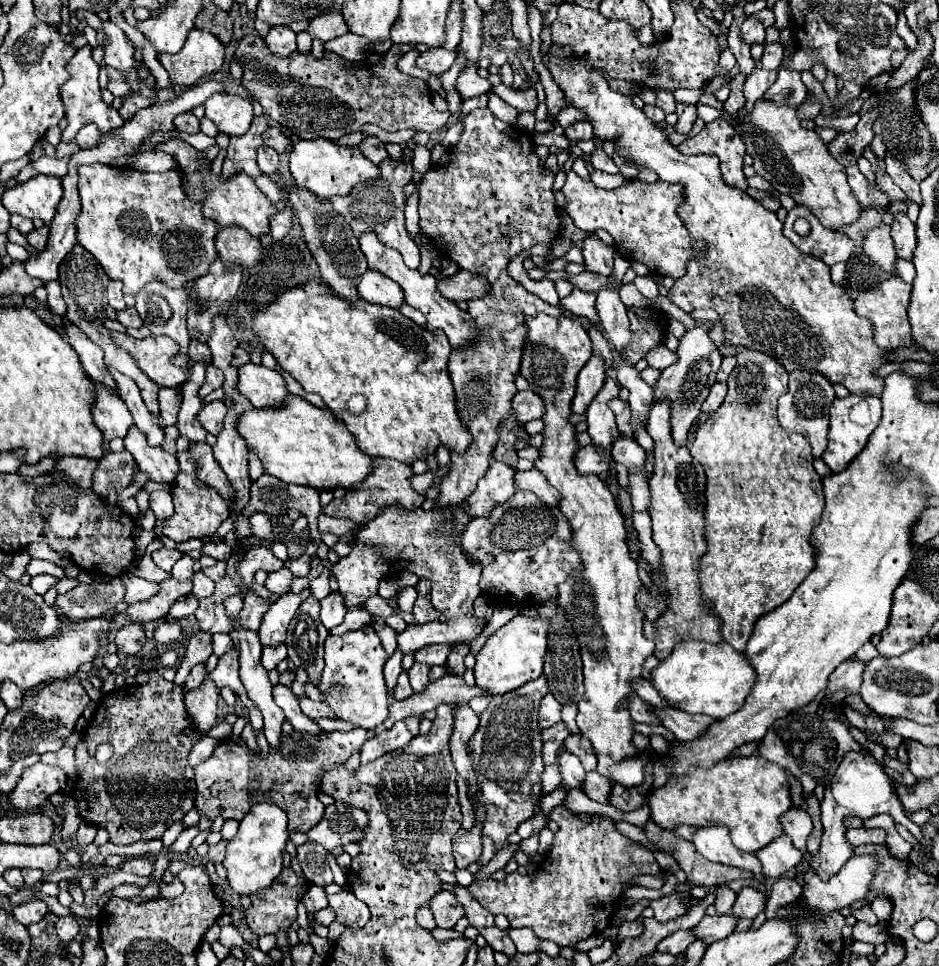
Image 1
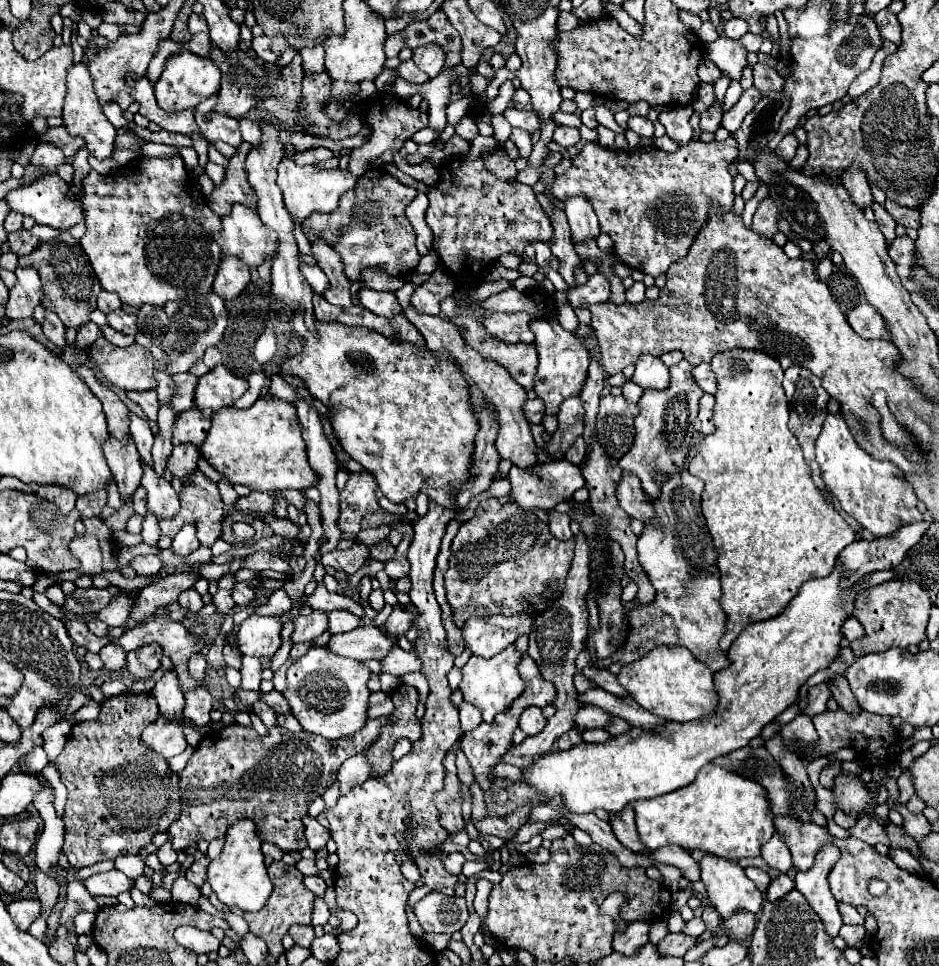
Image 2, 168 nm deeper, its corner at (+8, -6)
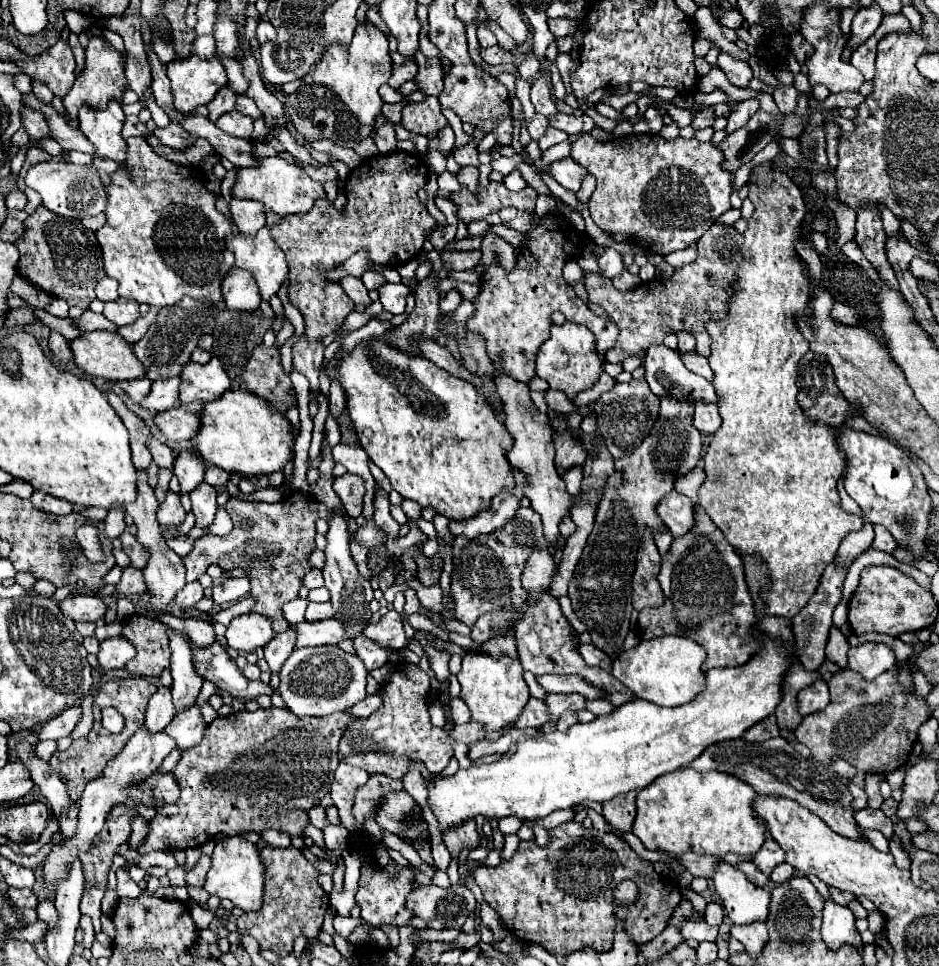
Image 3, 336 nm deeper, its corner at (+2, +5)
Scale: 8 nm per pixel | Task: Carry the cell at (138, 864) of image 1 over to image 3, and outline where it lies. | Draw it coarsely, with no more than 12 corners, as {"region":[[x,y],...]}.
{"region":[[90,886],[80,910],[92,918],[95,932],[101,931],[100,902],[106,886]]}

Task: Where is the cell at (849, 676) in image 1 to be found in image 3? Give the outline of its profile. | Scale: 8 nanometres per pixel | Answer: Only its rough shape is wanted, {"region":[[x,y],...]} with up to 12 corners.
{"region":[[824,680],[798,694],[802,716],[824,710],[830,702]]}

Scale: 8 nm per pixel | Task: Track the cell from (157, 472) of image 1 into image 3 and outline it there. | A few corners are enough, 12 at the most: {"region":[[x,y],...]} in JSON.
{"region":[[168,490],[156,512],[176,538],[184,538],[174,528],[184,520],[186,510],[180,494]]}

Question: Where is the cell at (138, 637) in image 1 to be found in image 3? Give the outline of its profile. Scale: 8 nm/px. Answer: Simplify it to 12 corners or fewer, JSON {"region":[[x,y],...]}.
{"region":[[122,636],[100,644],[102,670],[124,668],[136,650]]}

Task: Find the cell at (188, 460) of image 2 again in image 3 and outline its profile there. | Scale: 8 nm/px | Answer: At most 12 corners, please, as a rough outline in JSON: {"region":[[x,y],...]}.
{"region":[[180,452],[174,474],[182,494],[202,482],[206,466],[196,452]]}

